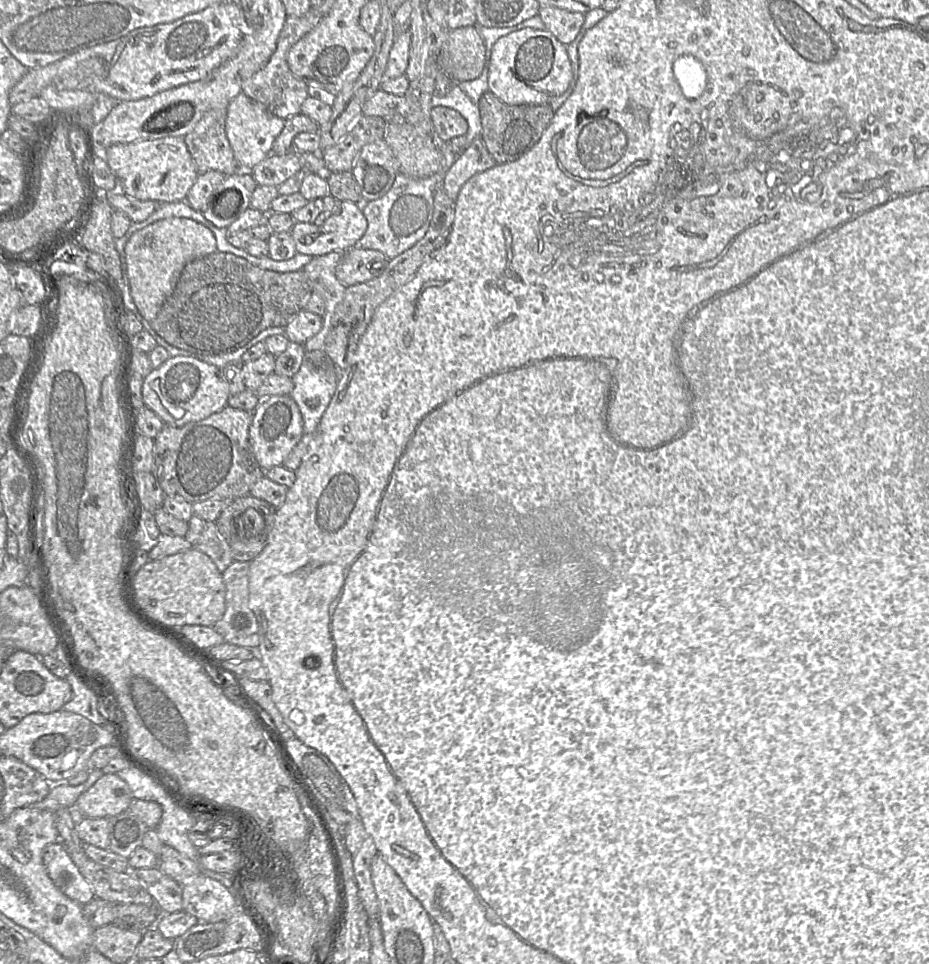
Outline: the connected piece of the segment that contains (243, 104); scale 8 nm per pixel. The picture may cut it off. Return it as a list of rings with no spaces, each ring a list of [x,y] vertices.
[[[244,93],[234,97],[226,114],[225,130],[232,148],[238,170],[252,170],[272,153],[272,146],[283,130],[285,120],[272,114],[264,105],[252,100]]]

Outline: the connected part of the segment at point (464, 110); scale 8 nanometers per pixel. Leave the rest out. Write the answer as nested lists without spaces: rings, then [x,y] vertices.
[[[453,83],[450,91],[443,97],[433,94],[431,104],[433,107],[444,106],[458,111],[468,123],[465,137],[470,138],[470,142],[473,142],[478,136],[481,137],[482,126],[478,104],[471,101],[458,83]]]

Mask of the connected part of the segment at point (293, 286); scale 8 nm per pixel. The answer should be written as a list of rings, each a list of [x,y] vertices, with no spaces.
[[[217,250],[184,267],[176,288],[150,324],[176,348],[208,356],[226,355],[245,346],[265,329],[285,328],[304,309],[309,294],[303,270],[265,270]]]

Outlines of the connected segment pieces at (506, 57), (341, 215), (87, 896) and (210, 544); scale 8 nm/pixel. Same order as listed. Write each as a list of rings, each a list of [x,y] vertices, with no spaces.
[[[523,28],[500,37],[492,46],[488,87],[489,91],[506,104],[549,104],[553,98],[566,91],[571,79],[572,67],[566,45],[547,30]]]
[[[338,202],[332,215],[322,225],[310,223],[295,223],[290,230],[296,251],[299,254],[317,257],[332,251],[345,252],[355,246],[367,230],[367,219],[363,214],[362,203]]]
[[[54,842],[42,849],[42,859],[54,885],[68,898],[84,905],[94,898],[111,904],[155,905],[145,885],[132,872],[118,872],[91,860],[83,848],[66,850],[61,842]]]
[[[193,515],[188,521],[188,526],[185,539],[193,549],[208,555],[218,570],[223,573],[234,559],[229,545],[218,532],[216,522],[206,521]]]

